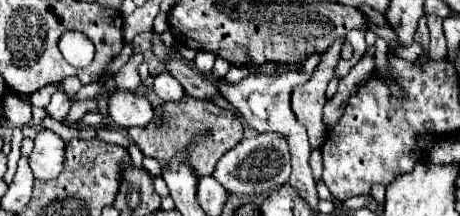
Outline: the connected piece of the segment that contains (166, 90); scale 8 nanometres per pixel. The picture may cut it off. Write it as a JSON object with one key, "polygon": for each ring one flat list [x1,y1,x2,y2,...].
{"polygon":[[158,73,154,77,154,83,152,83,152,91,162,99,162,101,178,101,182,99,184,91,182,91,182,85,172,79,170,73]]}

